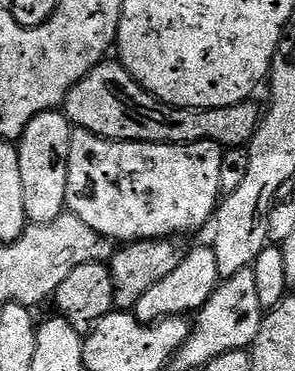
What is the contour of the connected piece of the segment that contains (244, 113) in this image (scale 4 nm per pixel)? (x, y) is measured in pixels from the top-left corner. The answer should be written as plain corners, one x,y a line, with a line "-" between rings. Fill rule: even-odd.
104,61
92,71
85,73
73,89
69,89
67,100
63,102
62,112
71,122
72,128
88,131
99,135
103,139
114,139
117,143
172,143
181,145
186,143
215,143
224,149
233,147
246,148
259,129
261,111
254,107
254,102
248,101
229,105
228,107
214,107
201,109
200,107
174,107
161,101
153,93
146,91
135,78
129,74
118,61

